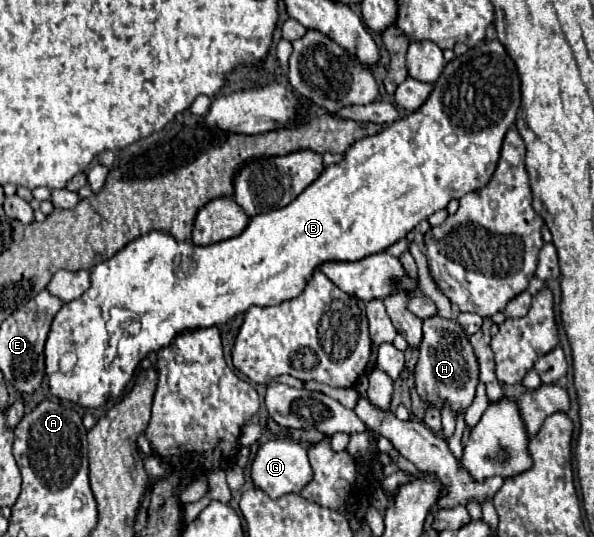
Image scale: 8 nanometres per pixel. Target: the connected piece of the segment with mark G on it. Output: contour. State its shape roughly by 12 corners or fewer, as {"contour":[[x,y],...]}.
{"contour":[[284,438],[260,446],[252,480],[270,498],[314,478],[308,452]]}

